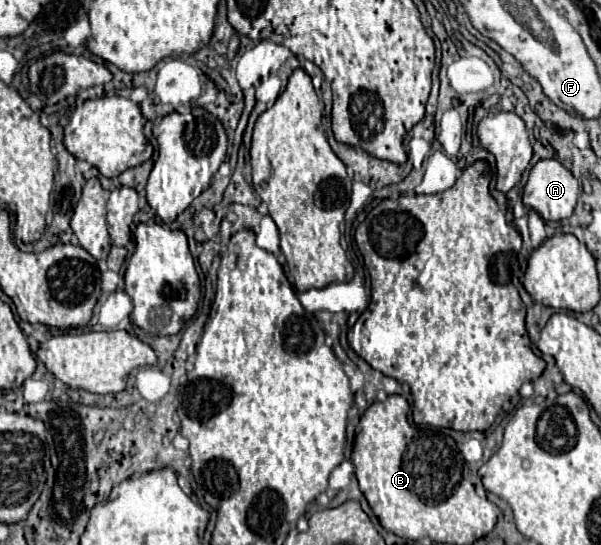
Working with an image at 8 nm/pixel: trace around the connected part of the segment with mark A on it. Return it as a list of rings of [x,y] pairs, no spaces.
[[[542,159],[538,161],[528,177],[528,183],[524,187],[524,205],[532,207],[536,213],[540,213],[540,217],[544,221],[560,221],[560,219],[568,219],[574,213],[576,201],[580,197],[582,189],[578,179],[570,173],[570,169],[566,169],[560,161],[556,159]]]

